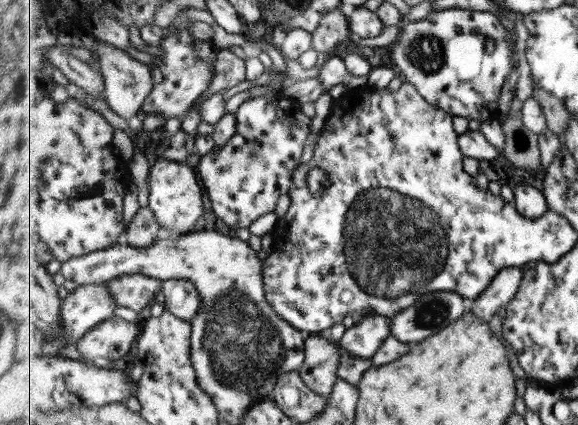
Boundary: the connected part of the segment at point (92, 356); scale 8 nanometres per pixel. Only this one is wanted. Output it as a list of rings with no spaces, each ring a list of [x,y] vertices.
[[[114,316],[96,325],[78,340],[76,354],[89,363],[114,363],[117,359],[127,356],[137,337],[137,325]]]

